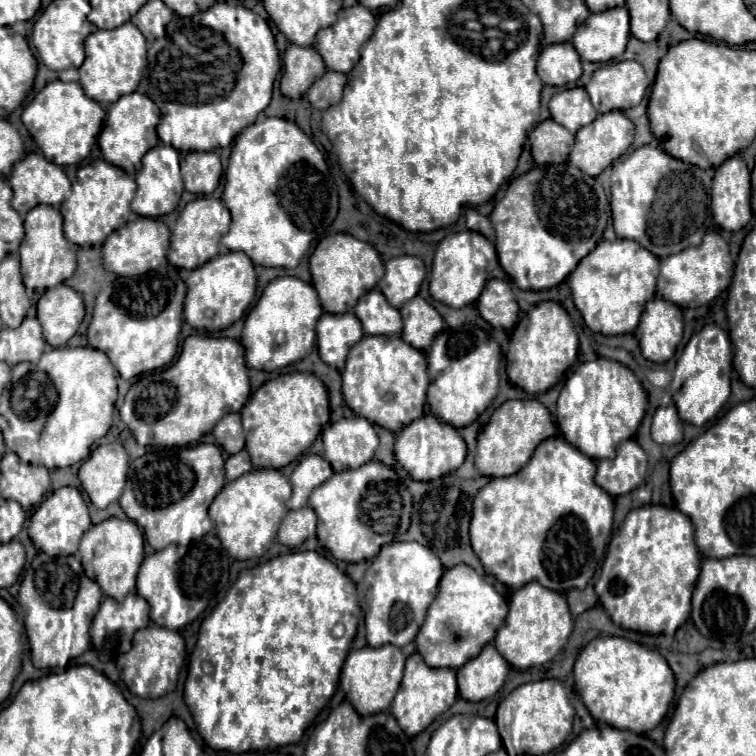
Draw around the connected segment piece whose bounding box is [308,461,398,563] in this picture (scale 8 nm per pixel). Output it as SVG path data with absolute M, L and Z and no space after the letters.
M368 461L364 467L358 467L356 471L342 471L334 473L324 487L318 487L312 491L312 499L308 505L316 511L318 515L318 539L320 543L332 553L332 557L346 561L346 563L358 563L372 559L384 543L390 543L394 539L392 533L376 533L372 525L362 521L362 495L366 493L368 485L376 481L398 481L396 471L390 469L388 465L382 465L380 461Z

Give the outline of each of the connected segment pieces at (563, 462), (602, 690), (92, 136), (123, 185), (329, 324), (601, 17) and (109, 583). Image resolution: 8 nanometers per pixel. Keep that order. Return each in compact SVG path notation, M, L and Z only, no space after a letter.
M550 437L536 447L522 471L490 479L474 497L470 521L470 543L482 561L484 571L512 589L520 589L530 581L538 581L558 593L566 593L574 587L584 589L598 563L604 559L614 517L614 499L596 487L594 475L596 465L592 459L576 451L576 447L562 437Z
M617 636L596 637L580 651L574 681L582 703L596 721L634 733L648 733L664 719L676 687L672 669L658 651Z
M50 81L24 109L22 123L38 143L44 157L56 165L76 165L90 155L92 145L104 125L106 111L94 99L88 99L80 83Z
M96 159L88 165L82 165L76 173L76 183L72 185L70 197L62 203L62 215L64 215L64 235L70 243L80 247L92 247L102 245L104 239L116 231L116 227L122 227L132 217L130 201L136 193L136 181L120 167Z
M324 313L316 327L318 333L318 351L324 363L336 367L338 371L344 369L346 355L354 343L362 339L362 327L354 313L332 315Z
M614 7L602 13L592 13L578 27L572 43L584 61L606 63L624 53L628 37L628 9Z
M106 519L98 525L92 525L84 533L80 541L80 557L84 573L96 581L108 597L120 603L128 593L132 593L132 589L136 589L136 575L144 559L144 535L130 519Z

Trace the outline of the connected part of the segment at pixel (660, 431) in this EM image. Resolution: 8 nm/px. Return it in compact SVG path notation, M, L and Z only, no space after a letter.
M672 403L656 411L652 421L652 439L660 445L674 445L682 441L682 421Z

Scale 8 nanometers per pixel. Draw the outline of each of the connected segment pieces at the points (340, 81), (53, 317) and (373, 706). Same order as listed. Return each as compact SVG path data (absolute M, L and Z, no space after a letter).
M326 71L316 83L308 89L306 97L316 109L328 109L342 99L342 89L346 85L346 75L336 71Z
M68 285L48 289L38 301L38 321L42 323L46 343L52 347L66 345L66 341L76 335L82 319L82 297Z
M384 645L384 647L364 647L364 649L352 649L348 653L348 659L342 667L341 677L344 688L349 688L346 695L348 701L354 705L354 709L360 715L376 715L390 709L390 703L400 687L402 671L404 671L406 657L398 647Z

